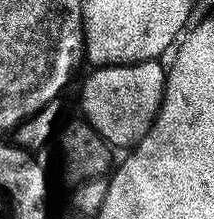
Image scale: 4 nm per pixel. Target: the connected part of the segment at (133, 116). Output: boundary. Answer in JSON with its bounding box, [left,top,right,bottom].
[80,61,165,147]

